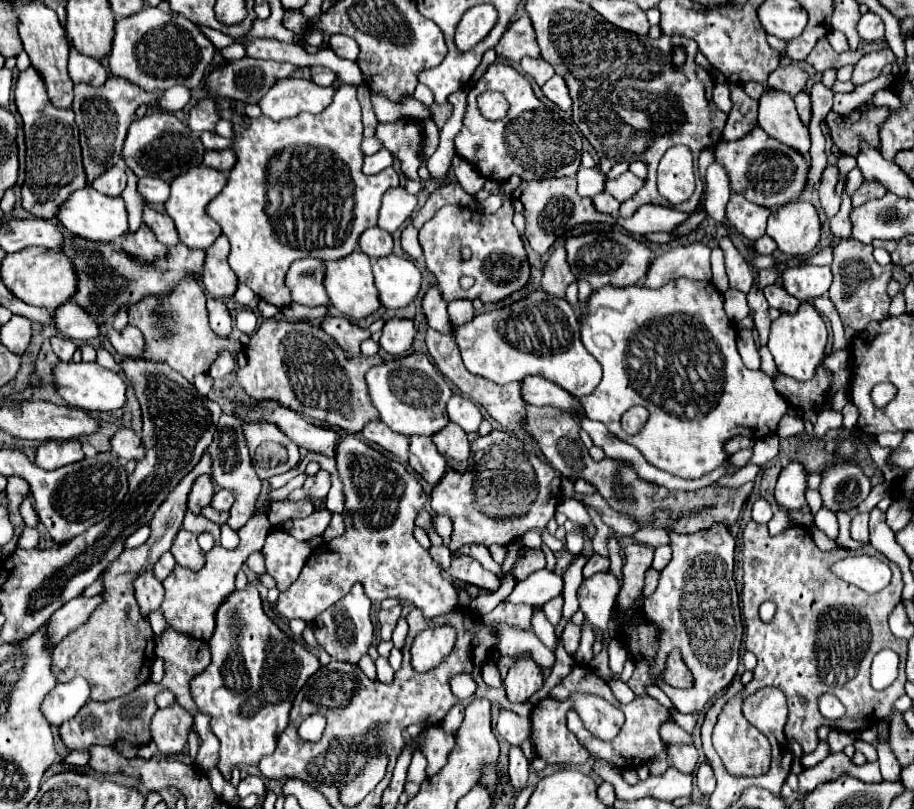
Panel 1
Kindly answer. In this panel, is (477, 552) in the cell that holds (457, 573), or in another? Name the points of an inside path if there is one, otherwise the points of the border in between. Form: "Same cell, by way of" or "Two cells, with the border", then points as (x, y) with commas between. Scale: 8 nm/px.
Two cells, with the border (454, 557), (459, 558), (460, 556), (468, 555), (469, 557), (476, 559), (484, 567), (484, 570), (494, 573), (499, 578), (499, 581), (502, 583)

